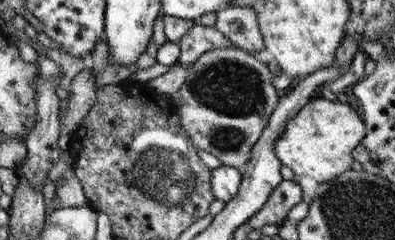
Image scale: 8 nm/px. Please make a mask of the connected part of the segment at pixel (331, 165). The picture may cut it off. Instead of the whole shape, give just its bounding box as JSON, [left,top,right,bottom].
[274,96,364,183]

